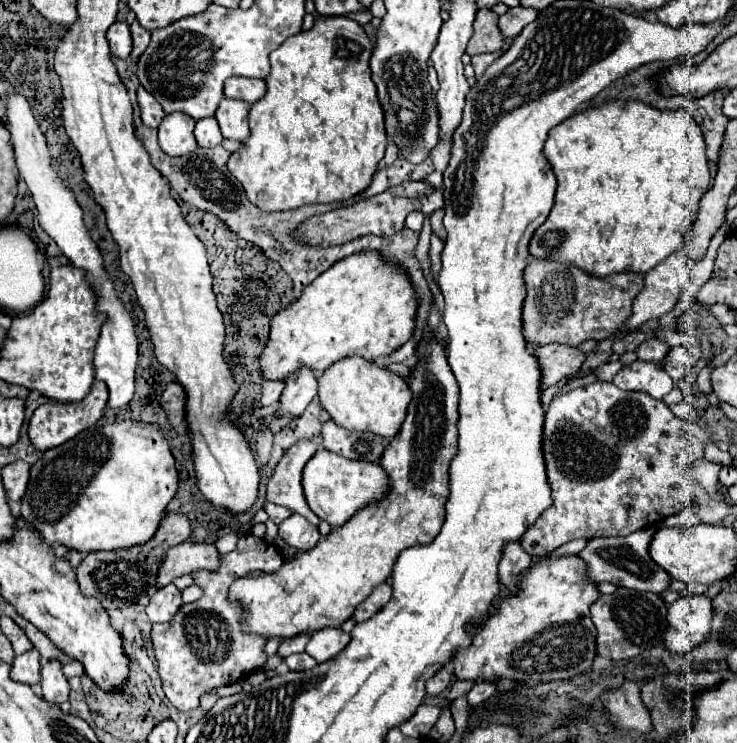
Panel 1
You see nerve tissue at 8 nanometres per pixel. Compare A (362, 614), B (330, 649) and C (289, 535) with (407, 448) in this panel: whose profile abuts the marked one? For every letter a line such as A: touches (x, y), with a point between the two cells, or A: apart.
A: touches (365, 597)
B: touches (325, 627)
C: touches (310, 549)

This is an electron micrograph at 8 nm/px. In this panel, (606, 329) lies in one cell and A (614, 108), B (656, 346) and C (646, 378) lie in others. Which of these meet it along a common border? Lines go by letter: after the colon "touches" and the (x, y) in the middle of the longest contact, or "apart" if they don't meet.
A: touches (584, 270)
B: apart
C: apart

